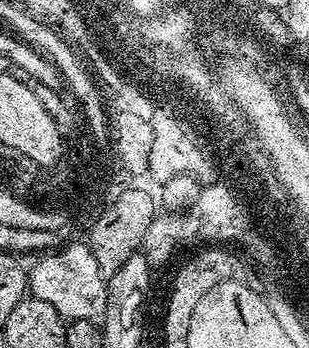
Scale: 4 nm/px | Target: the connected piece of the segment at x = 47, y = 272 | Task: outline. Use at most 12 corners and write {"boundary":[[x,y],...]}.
{"boundary":[[89,243],[41,255],[29,295],[101,325],[106,277]]}

